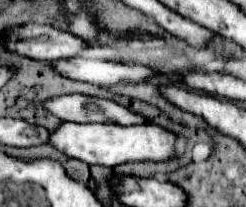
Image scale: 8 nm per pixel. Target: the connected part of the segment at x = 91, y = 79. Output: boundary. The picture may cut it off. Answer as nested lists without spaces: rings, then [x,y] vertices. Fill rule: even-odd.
[[[71,57],[71,59],[57,59],[51,63],[53,69],[71,79],[71,81],[83,81],[91,85],[113,85],[121,81],[139,81],[151,77],[151,69],[139,67],[139,65],[121,65],[113,61],[97,61],[97,59],[83,59],[83,57]]]

